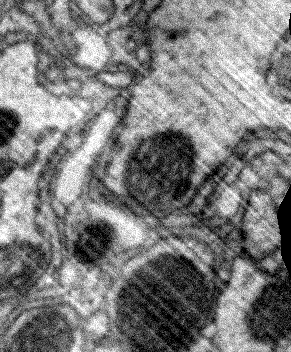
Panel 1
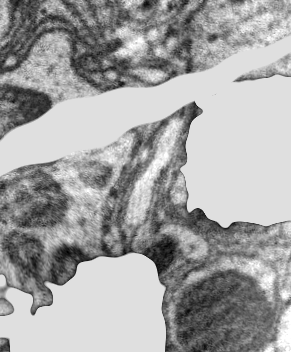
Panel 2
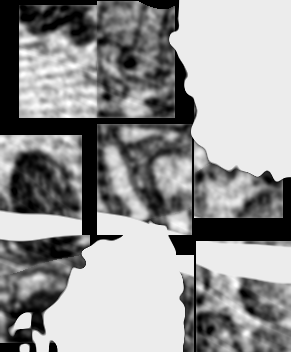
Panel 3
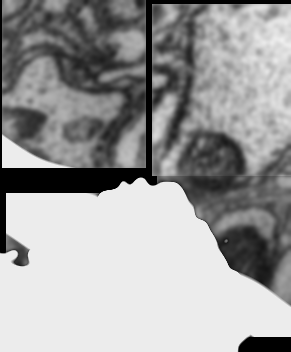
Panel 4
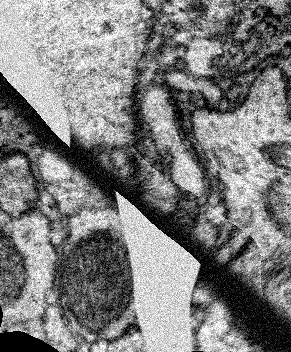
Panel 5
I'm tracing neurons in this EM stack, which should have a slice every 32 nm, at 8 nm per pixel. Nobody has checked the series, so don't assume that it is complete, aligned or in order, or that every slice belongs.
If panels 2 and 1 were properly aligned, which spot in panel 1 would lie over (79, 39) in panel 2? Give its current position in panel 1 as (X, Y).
(40, 50)

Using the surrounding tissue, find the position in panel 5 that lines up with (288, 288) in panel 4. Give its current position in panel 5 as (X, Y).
(33, 273)

